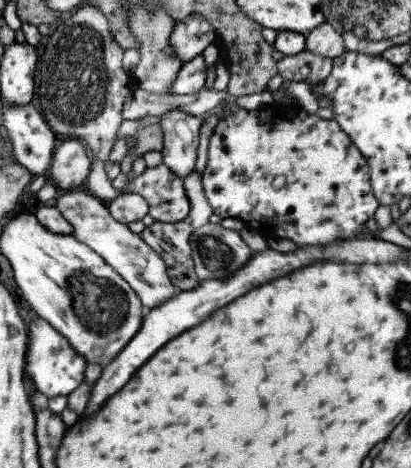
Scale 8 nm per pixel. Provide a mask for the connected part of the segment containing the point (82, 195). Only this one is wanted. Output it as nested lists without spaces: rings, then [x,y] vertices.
[[[79,188],[60,192],[53,205],[59,210],[63,219],[72,225],[72,236],[99,254],[104,263],[110,265],[113,271],[132,287],[145,310],[160,306],[177,294],[177,288],[165,274],[165,264],[159,254],[141,241],[138,234],[132,233],[125,224],[115,221],[109,215],[107,207],[103,205],[103,200]]]

